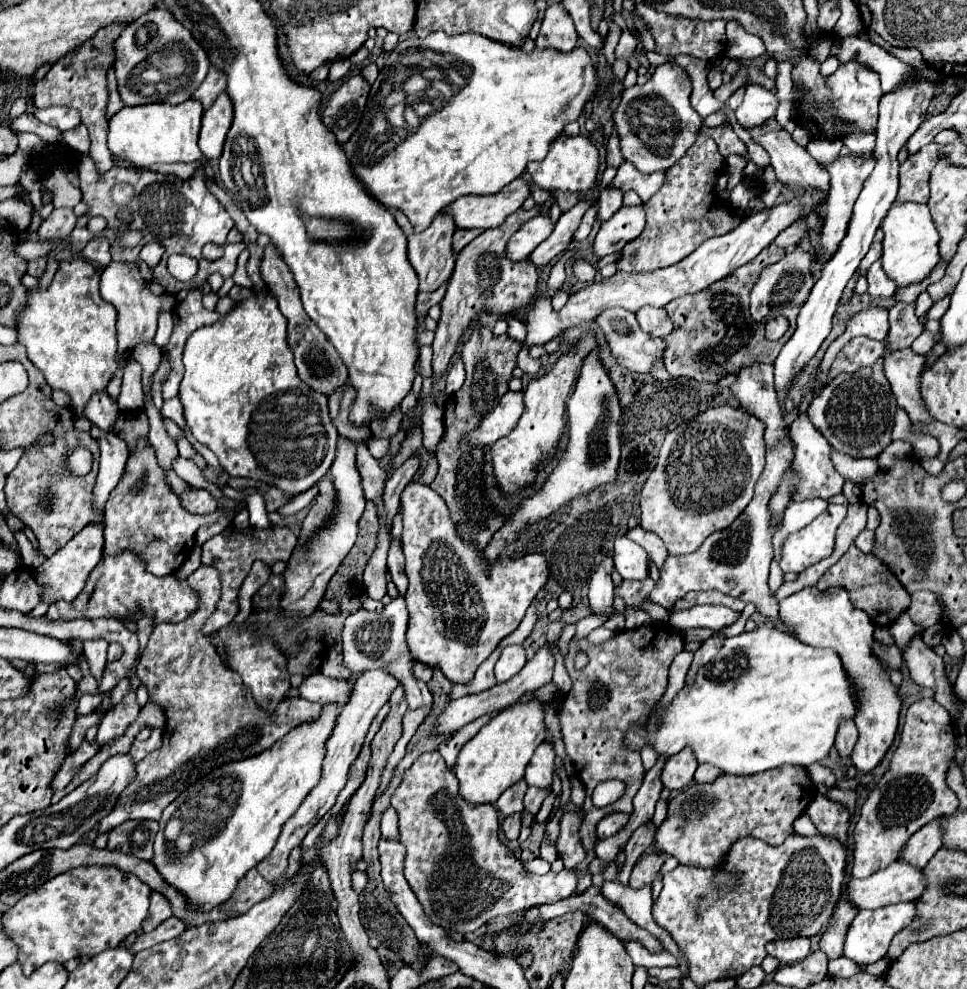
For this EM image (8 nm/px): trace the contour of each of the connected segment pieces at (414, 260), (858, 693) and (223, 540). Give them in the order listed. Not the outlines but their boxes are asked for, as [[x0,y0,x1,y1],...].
[[395,212,455,292],[779,588,901,770],[201,526,297,634]]

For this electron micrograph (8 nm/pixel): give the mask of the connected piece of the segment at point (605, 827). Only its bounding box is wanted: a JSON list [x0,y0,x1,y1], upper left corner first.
[597,814,629,840]

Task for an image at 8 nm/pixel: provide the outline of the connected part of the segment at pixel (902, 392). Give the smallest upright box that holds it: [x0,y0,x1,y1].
[883,344,931,422]

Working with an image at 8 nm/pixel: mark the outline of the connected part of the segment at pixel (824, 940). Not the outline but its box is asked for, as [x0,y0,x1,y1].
[821,896,857,960]

